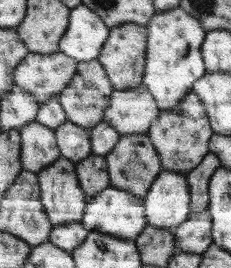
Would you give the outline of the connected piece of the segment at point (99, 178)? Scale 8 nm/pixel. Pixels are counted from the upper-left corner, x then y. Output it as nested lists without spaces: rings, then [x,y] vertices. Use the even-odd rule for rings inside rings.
[[[88,155],[76,163],[76,170],[77,178],[80,180],[80,185],[85,191],[85,198],[88,201],[111,185],[108,163],[103,156]]]

